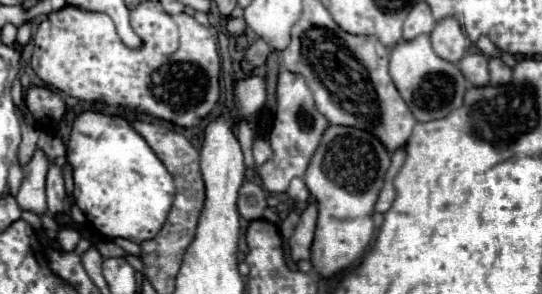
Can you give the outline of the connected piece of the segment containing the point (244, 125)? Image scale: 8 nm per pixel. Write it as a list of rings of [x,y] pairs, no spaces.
[[[242,119],[242,123],[240,123],[238,127],[240,127],[240,131],[238,131],[238,141],[240,141],[240,145],[242,145],[244,163],[246,163],[248,167],[254,167],[254,169],[256,169],[254,159],[252,159],[252,139],[254,139],[254,129],[252,129],[252,125],[250,125],[246,119]]]

